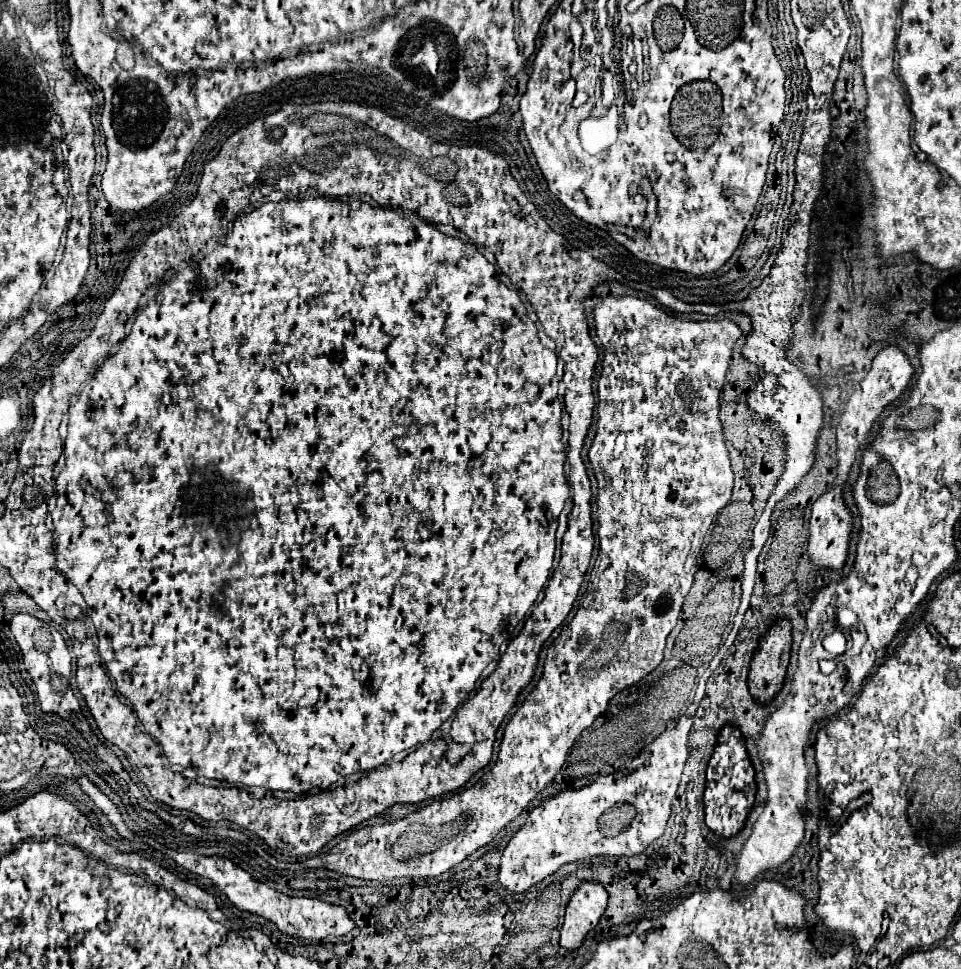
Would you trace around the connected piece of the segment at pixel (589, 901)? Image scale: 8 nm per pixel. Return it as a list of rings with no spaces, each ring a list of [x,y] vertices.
[[[582,882],[566,906],[564,924],[560,930],[560,946],[566,950],[576,950],[584,936],[596,928],[606,904],[608,892],[600,882]]]

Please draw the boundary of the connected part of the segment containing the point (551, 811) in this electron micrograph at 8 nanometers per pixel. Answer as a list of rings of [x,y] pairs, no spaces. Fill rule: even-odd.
[[[684,714],[680,716],[676,728],[662,732],[652,744],[648,744],[636,758],[622,764],[614,774],[601,775],[584,788],[562,790],[538,804],[530,812],[526,824],[510,838],[502,852],[498,870],[500,884],[514,894],[522,894],[552,876],[560,864],[570,864],[588,856],[642,854],[658,836],[664,834],[670,818],[670,806],[688,758],[690,728],[692,716]],[[616,804],[628,804],[634,808],[634,816],[628,824],[618,824],[618,818],[614,818],[614,812],[610,812]],[[606,812],[608,818],[604,818]],[[542,834],[546,842],[542,842]]]

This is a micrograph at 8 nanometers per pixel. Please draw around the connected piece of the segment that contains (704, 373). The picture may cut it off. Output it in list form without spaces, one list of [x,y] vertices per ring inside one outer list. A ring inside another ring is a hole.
[[[624,296],[624,298],[600,298],[598,306],[594,310],[594,320],[596,320],[596,334],[604,346],[604,360],[602,360],[602,376],[598,380],[598,432],[594,438],[594,444],[588,452],[588,458],[592,462],[592,468],[596,472],[596,480],[598,480],[598,538],[602,540],[602,554],[608,556],[610,566],[604,574],[604,578],[600,578],[602,582],[598,584],[596,590],[596,598],[592,600],[592,604],[588,608],[582,608],[576,612],[576,616],[572,618],[572,622],[560,630],[560,636],[552,642],[552,646],[546,652],[546,664],[544,664],[544,674],[536,686],[536,690],[528,696],[528,700],[522,704],[522,708],[518,708],[518,712],[512,716],[512,720],[508,722],[506,730],[504,730],[504,738],[500,744],[500,752],[498,752],[498,760],[496,764],[472,786],[466,788],[462,792],[452,794],[450,800],[440,800],[440,802],[432,802],[430,806],[424,806],[412,814],[408,814],[402,820],[396,820],[396,824],[382,824],[382,826],[370,826],[370,828],[362,828],[356,830],[352,834],[348,834],[344,840],[340,840],[338,844],[334,844],[326,856],[322,856],[322,868],[326,870],[334,870],[340,872],[344,876],[354,876],[354,878],[362,878],[362,880],[394,880],[394,878],[436,878],[440,874],[444,874],[446,870],[450,870],[452,866],[464,862],[470,854],[474,854],[478,848],[490,844],[496,834],[508,826],[514,818],[518,818],[522,814],[522,810],[530,804],[530,800],[540,794],[556,776],[556,772],[566,766],[566,756],[570,752],[570,748],[574,746],[576,738],[592,726],[592,722],[602,716],[610,704],[610,700],[622,692],[626,686],[636,684],[638,680],[646,678],[660,662],[664,656],[664,646],[666,646],[666,638],[672,632],[672,628],[678,622],[678,614],[682,610],[682,602],[684,596],[688,594],[692,582],[694,582],[694,572],[698,570],[698,554],[704,542],[704,536],[708,532],[708,526],[712,524],[714,516],[730,502],[730,494],[732,494],[732,482],[734,482],[734,474],[730,468],[730,458],[724,446],[724,436],[722,436],[722,424],[718,418],[718,396],[724,384],[724,376],[728,370],[728,362],[730,362],[730,354],[732,354],[732,346],[736,344],[736,340],[742,336],[740,328],[730,322],[692,322],[692,320],[680,320],[674,318],[670,314],[666,314],[664,310],[652,306],[646,300],[634,298],[634,296]],[[444,836],[458,840],[458,844],[450,844],[444,846]]]

